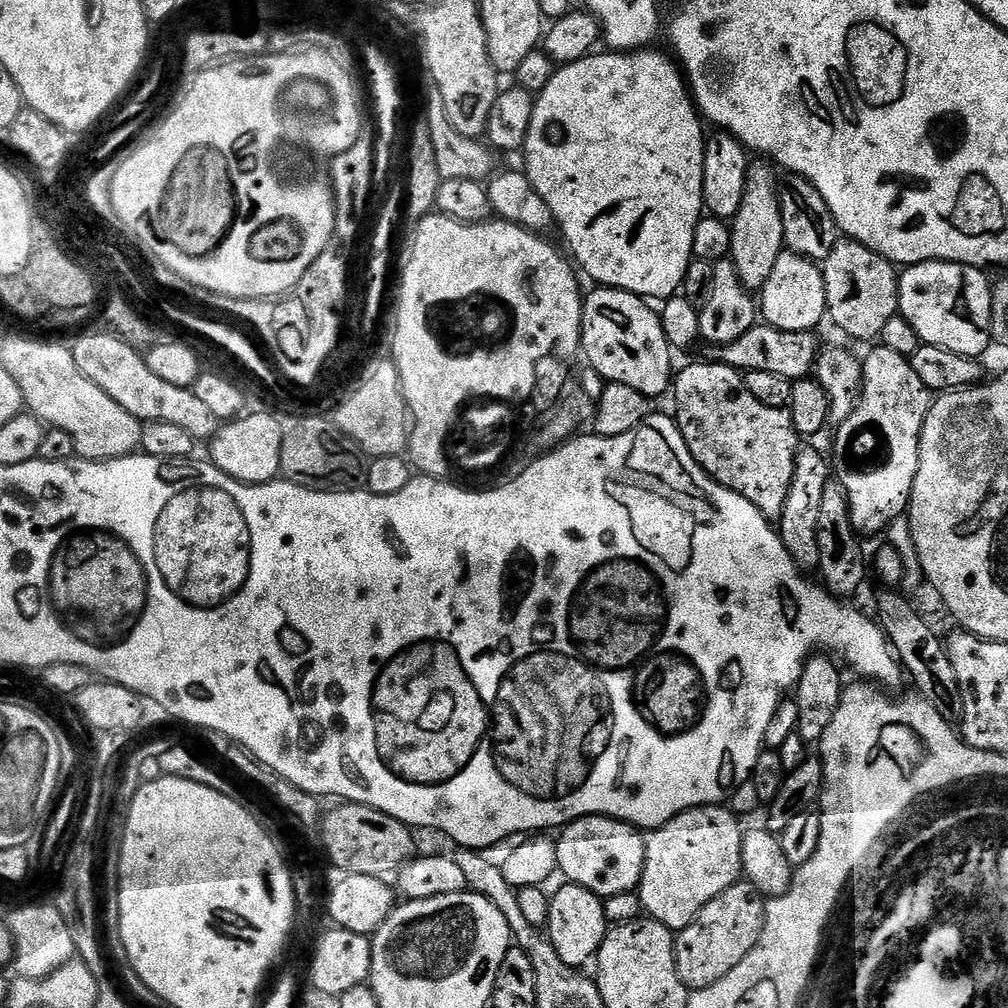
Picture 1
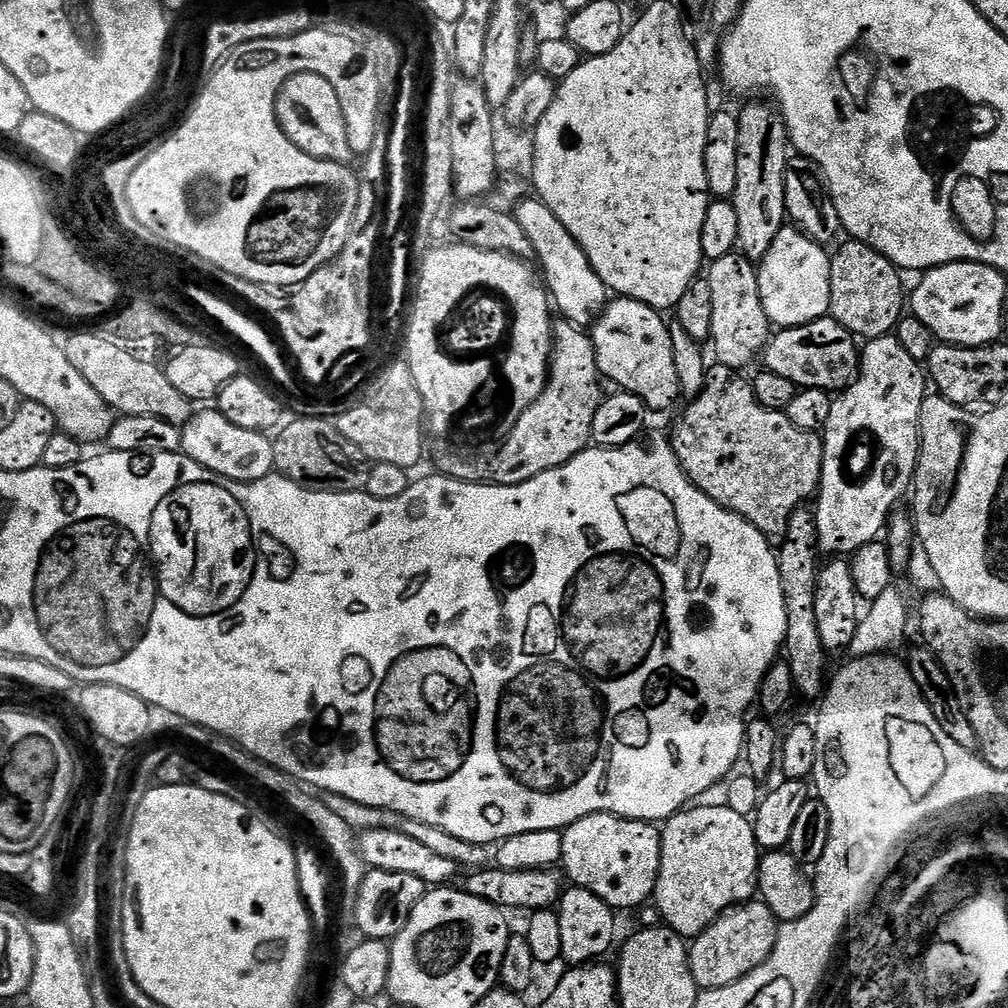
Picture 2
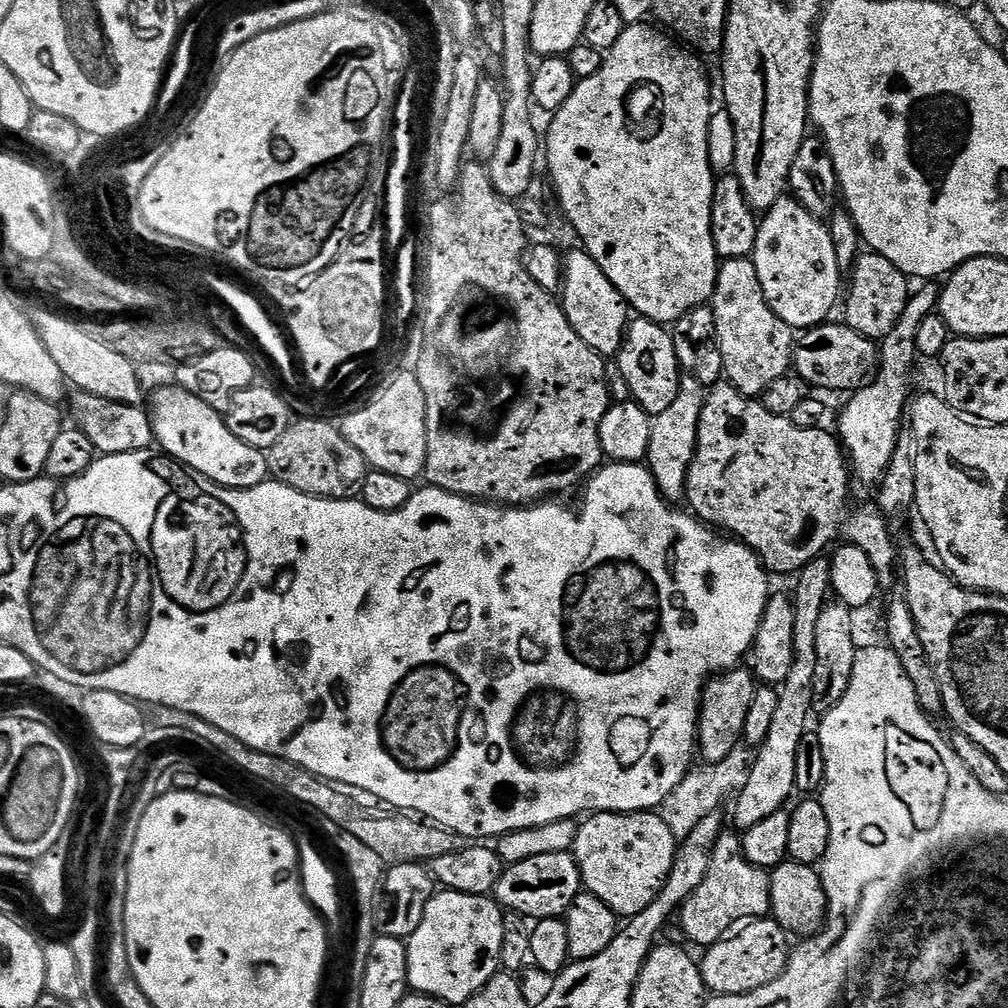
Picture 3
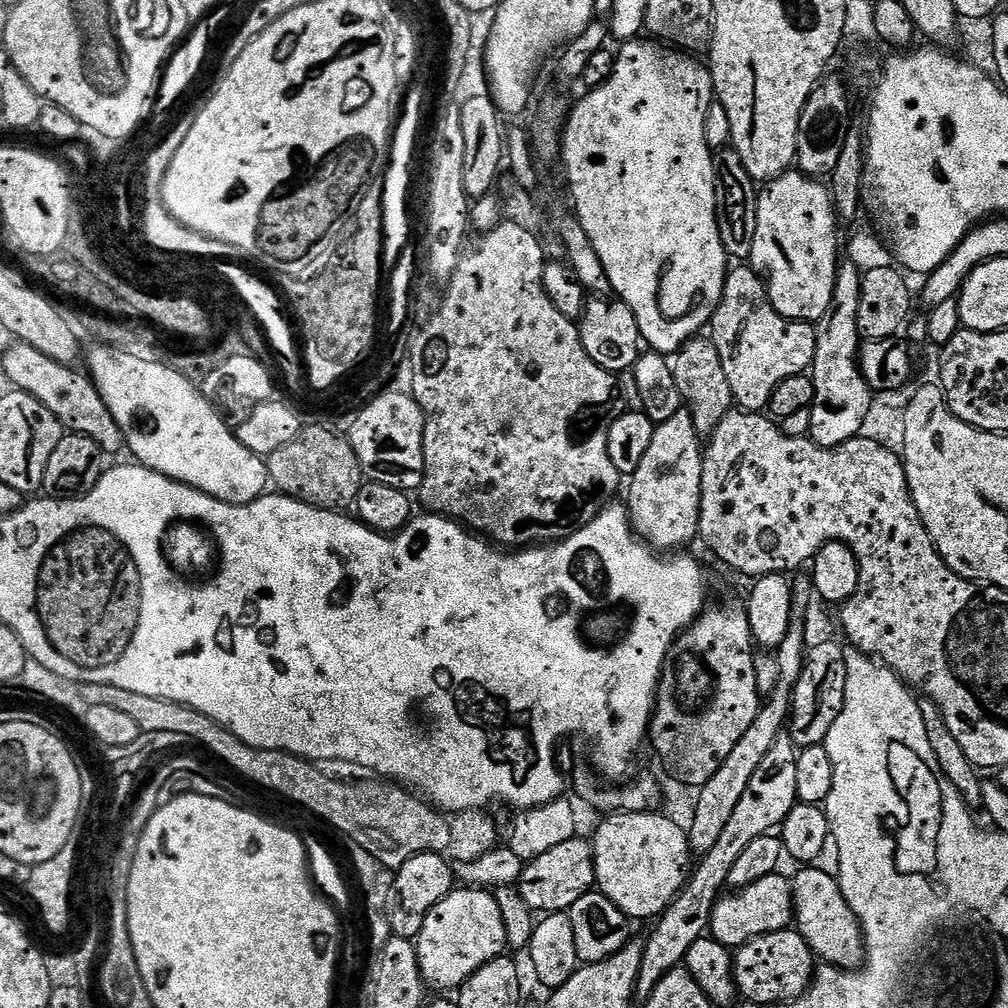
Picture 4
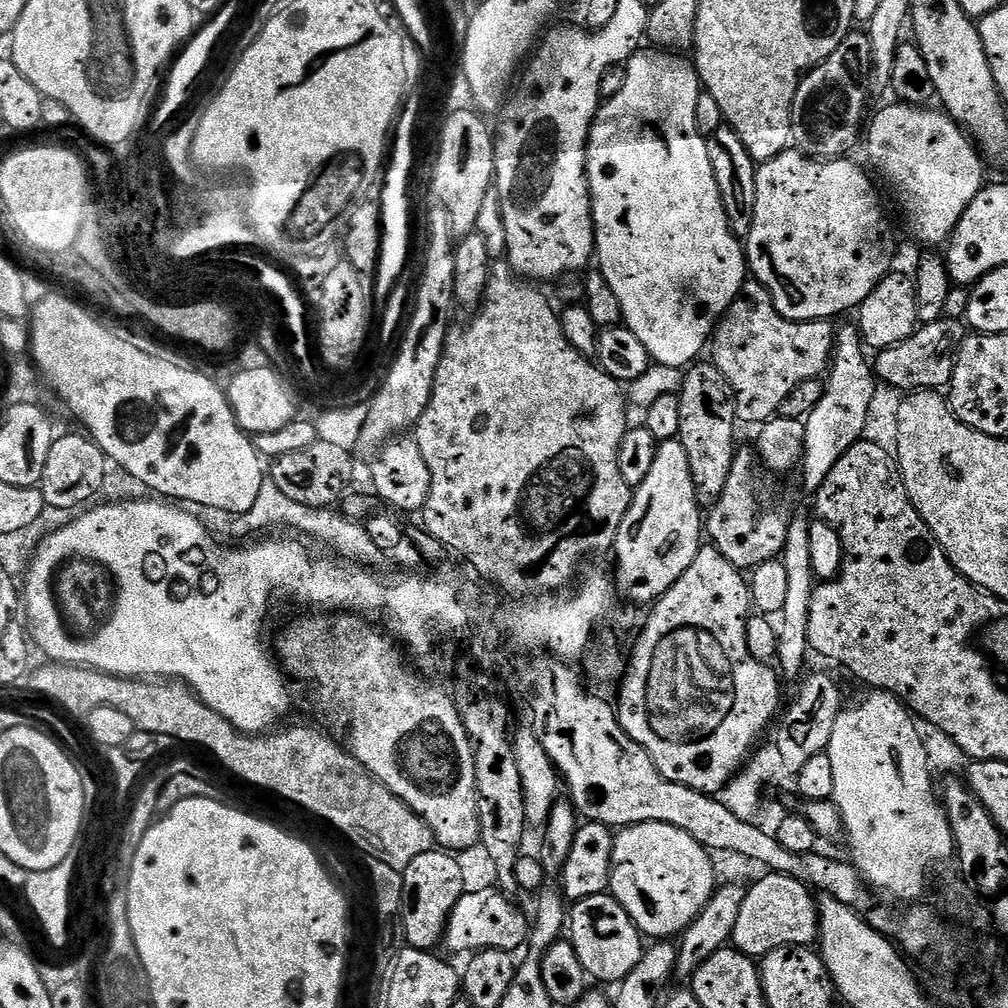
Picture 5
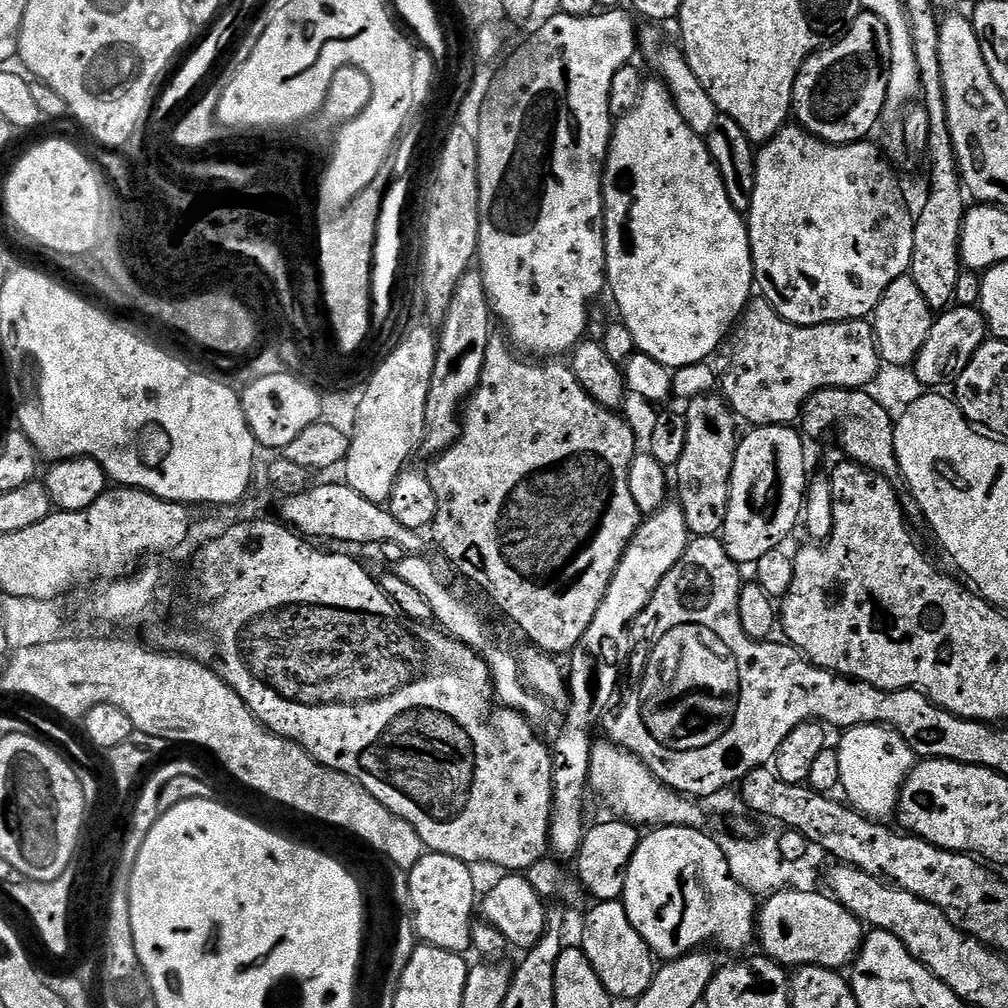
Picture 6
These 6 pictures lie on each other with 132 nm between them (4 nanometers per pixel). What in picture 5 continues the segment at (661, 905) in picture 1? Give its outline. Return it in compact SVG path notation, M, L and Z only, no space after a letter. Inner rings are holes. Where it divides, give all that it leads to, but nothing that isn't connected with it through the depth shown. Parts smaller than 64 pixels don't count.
M764 874L753 888L745 891L742 911L738 914L731 938L737 952L743 952L751 958L763 958L778 946L803 948L815 945L820 934L820 913L817 897L811 894L809 885L803 880Z

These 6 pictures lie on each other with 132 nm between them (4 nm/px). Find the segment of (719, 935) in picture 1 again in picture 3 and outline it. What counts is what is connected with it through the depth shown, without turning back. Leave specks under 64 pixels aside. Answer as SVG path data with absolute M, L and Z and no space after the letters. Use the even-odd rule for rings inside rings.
M761 918L741 923L735 930L729 931L723 940L714 942L709 948L703 949L699 957L700 973L705 989L709 993L717 996L737 996L738 994L750 994L778 978L784 973L784 968L788 965L790 955L790 944L788 948L789 933L777 920L771 918Z

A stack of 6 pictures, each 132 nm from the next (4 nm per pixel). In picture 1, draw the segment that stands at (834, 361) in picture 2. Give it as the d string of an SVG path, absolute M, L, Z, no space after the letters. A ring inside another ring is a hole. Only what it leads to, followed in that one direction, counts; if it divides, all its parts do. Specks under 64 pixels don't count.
M757 322L742 338L734 338L734 342L721 344L715 349L715 359L719 363L736 369L743 374L754 370L767 370L770 374L778 374L790 382L803 380L813 371L822 344L816 341L817 333L783 332L770 325Z

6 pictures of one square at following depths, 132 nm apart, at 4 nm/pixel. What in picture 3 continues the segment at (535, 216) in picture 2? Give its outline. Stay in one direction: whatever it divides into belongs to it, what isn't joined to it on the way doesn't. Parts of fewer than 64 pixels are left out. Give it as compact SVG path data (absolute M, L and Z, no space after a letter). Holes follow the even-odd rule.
M576 246L573 252L565 251L562 256L564 262L564 282L560 285L558 299L560 309L566 314L566 322L574 326L574 334L605 358L615 357L620 347L624 345L624 335L628 332L630 323L630 309L628 303L622 298L622 294L602 274L602 266L590 258L583 247Z

